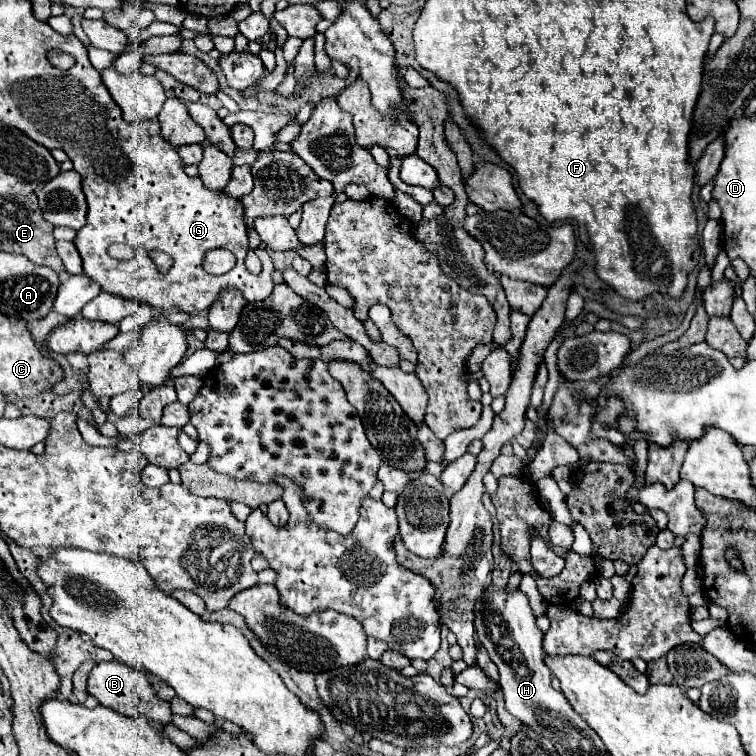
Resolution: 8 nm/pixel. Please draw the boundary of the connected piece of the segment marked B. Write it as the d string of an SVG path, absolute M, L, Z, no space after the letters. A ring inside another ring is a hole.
M98 662L88 678L88 694L96 696L102 706L112 708L130 718L146 716L148 720L156 720L156 722L170 722L172 718L170 704L158 698L158 694L146 680L146 674L136 668L128 668L126 664L120 662Z

